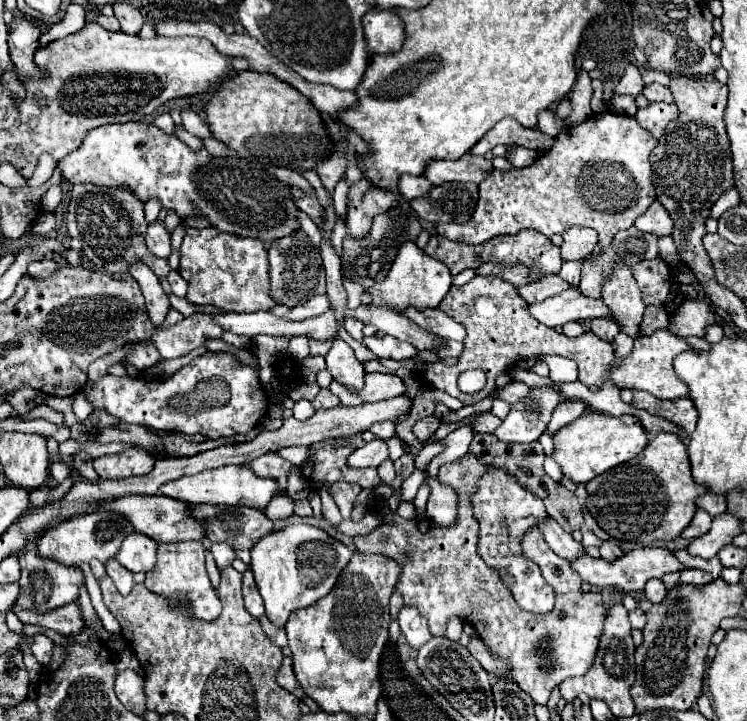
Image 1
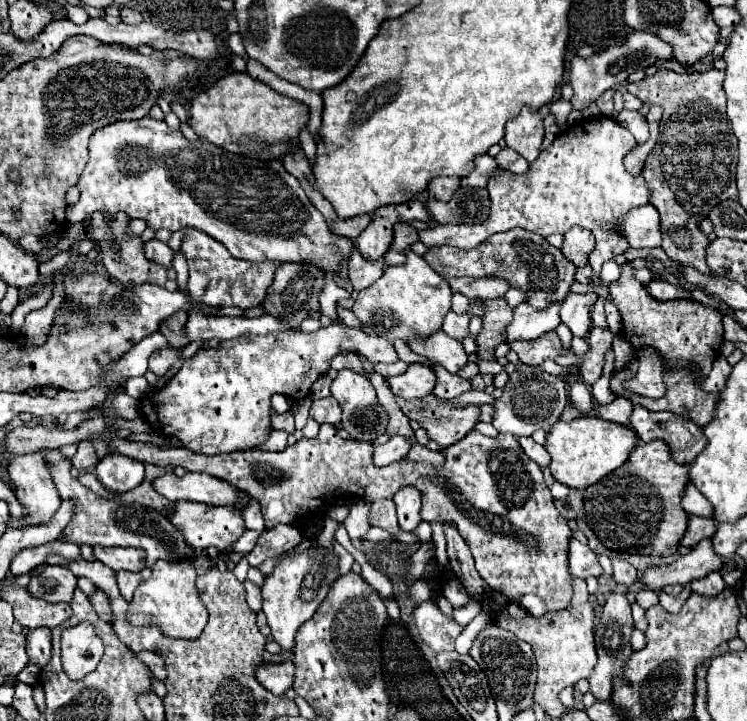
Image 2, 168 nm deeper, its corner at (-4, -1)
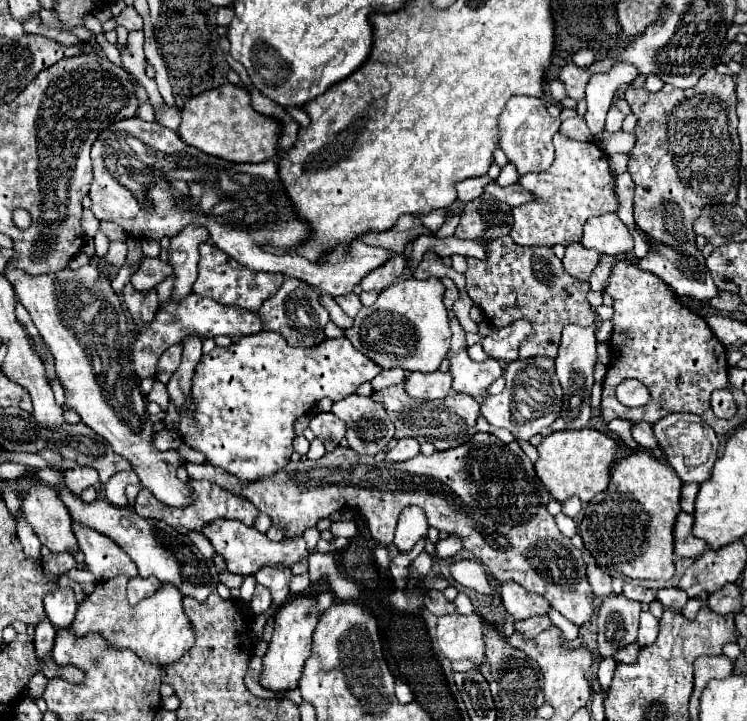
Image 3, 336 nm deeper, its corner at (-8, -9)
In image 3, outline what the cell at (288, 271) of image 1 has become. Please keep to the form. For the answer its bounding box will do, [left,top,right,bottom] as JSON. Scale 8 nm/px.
[258,279,330,345]

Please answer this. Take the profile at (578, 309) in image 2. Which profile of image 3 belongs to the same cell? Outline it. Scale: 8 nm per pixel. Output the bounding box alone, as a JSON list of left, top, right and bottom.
[550,323,596,431]

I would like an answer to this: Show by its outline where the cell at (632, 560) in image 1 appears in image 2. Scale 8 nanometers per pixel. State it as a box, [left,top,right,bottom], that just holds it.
[642,539,724,589]

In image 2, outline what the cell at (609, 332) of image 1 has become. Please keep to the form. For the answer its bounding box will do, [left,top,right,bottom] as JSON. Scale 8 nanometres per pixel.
[592,297,606,327]

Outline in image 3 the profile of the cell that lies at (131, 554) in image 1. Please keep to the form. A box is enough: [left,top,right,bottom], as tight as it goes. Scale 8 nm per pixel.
[72,523,138,581]

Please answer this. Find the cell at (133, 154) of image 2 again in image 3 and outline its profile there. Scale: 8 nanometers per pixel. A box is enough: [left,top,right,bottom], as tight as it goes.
[90,117,390,297]

